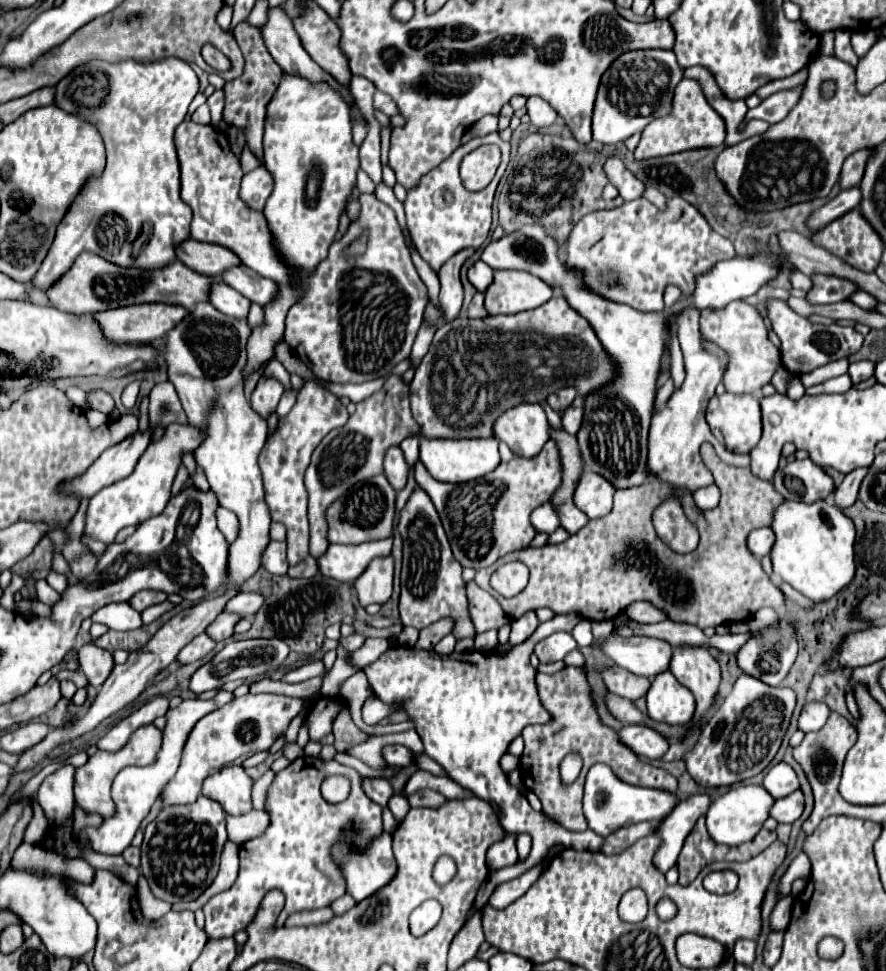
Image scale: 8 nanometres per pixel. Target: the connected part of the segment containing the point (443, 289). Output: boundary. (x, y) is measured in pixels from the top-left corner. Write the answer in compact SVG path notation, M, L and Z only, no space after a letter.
M474 248L460 250L438 270L438 278L440 278L438 300L440 300L440 310L442 310L446 322L454 320L460 314L462 298L464 298L464 290L462 290L462 282L460 282L460 268L472 254L474 254Z

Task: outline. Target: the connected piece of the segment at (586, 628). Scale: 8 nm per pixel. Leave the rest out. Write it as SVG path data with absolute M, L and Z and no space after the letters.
M580 620L576 624L576 628L570 632L574 636L574 640L578 642L580 648L584 646L590 646L594 642L594 636L592 636L592 628L590 628L590 620Z

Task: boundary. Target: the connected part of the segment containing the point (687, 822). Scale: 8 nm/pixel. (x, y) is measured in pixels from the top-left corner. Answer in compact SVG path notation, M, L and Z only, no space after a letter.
M706 794L688 796L686 800L682 800L678 804L678 808L674 808L672 814L666 816L664 822L660 822L658 834L662 838L662 846L660 846L660 852L656 852L656 866L662 872L668 872L668 868L674 866L674 862L684 846L684 840L696 826L696 820L700 816L706 816L710 802L712 800Z

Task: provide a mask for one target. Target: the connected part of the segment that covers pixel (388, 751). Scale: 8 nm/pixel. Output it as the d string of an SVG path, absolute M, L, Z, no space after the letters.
M386 746L384 758L390 766L410 766L410 764L414 764L414 752L406 746Z

